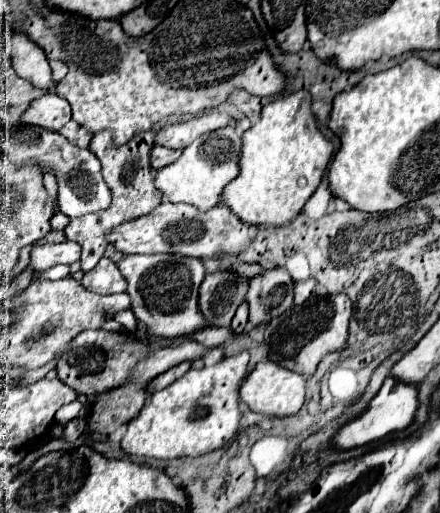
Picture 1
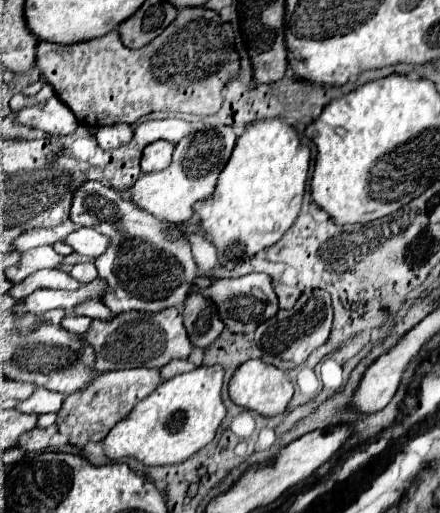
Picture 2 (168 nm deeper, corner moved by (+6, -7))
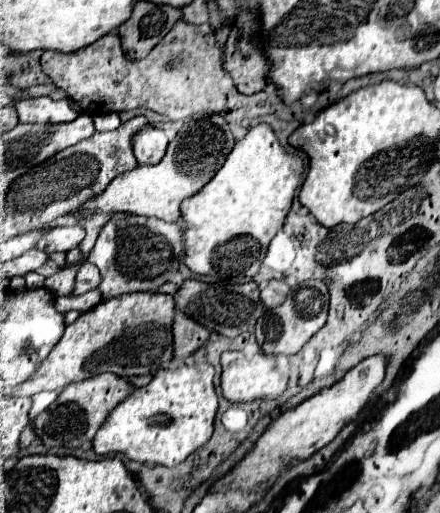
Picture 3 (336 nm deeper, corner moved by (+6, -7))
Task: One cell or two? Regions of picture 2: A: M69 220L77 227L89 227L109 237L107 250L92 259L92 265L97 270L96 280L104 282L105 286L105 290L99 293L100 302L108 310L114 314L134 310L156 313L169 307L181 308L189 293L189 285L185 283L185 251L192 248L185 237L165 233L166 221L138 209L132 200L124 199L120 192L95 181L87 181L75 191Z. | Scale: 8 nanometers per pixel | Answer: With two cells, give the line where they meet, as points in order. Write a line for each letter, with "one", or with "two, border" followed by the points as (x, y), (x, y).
A: one

